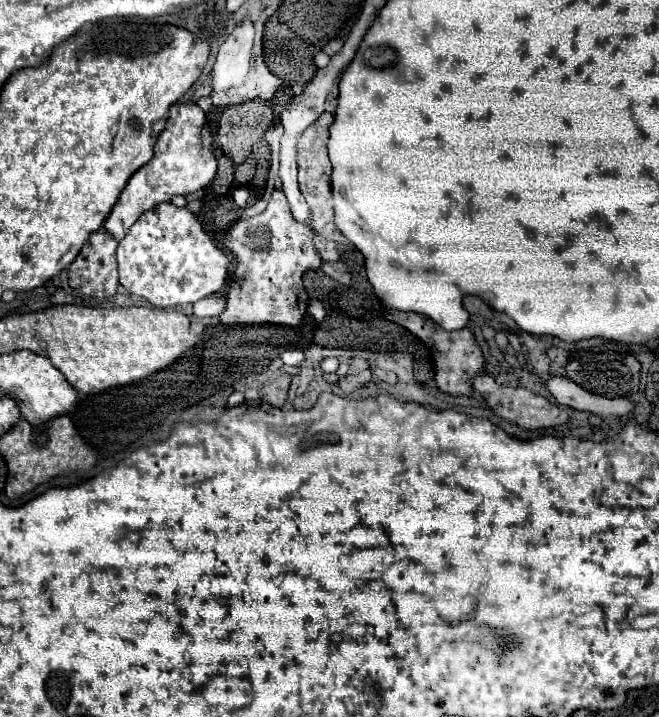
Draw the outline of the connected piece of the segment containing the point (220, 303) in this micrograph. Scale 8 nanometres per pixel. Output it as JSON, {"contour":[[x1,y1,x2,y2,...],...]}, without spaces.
{"contour":[[209,296,209,298,203,298,203,300,199,300,199,302,193,304,193,314,195,316,215,316,223,308,225,308,225,298,221,298,221,296]]}

